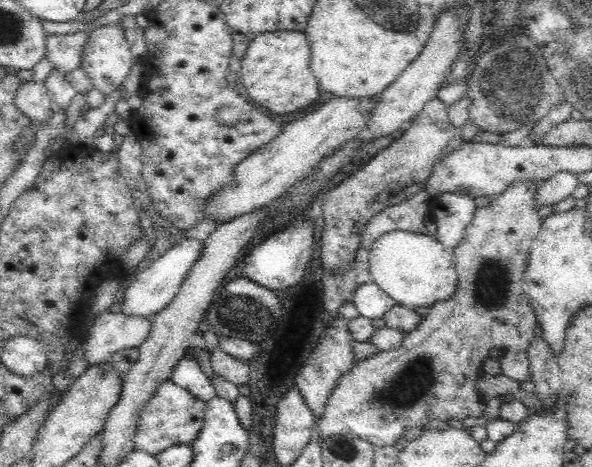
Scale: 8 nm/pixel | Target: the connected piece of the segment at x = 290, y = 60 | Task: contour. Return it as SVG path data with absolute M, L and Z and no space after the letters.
M279 30L274 32L265 31L256 35L255 39L248 43L247 53L241 59L238 71L241 87L247 89L245 96L254 105L264 107L265 110L269 110L281 117L295 113L303 107L313 105L319 99L321 89L314 73L311 71L309 61L311 61L311 46L303 32Z

